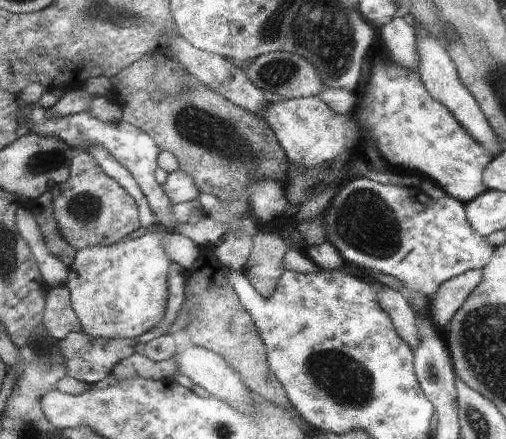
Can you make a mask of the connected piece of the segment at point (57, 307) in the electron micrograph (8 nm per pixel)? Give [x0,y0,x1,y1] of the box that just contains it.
[45,283,84,342]

